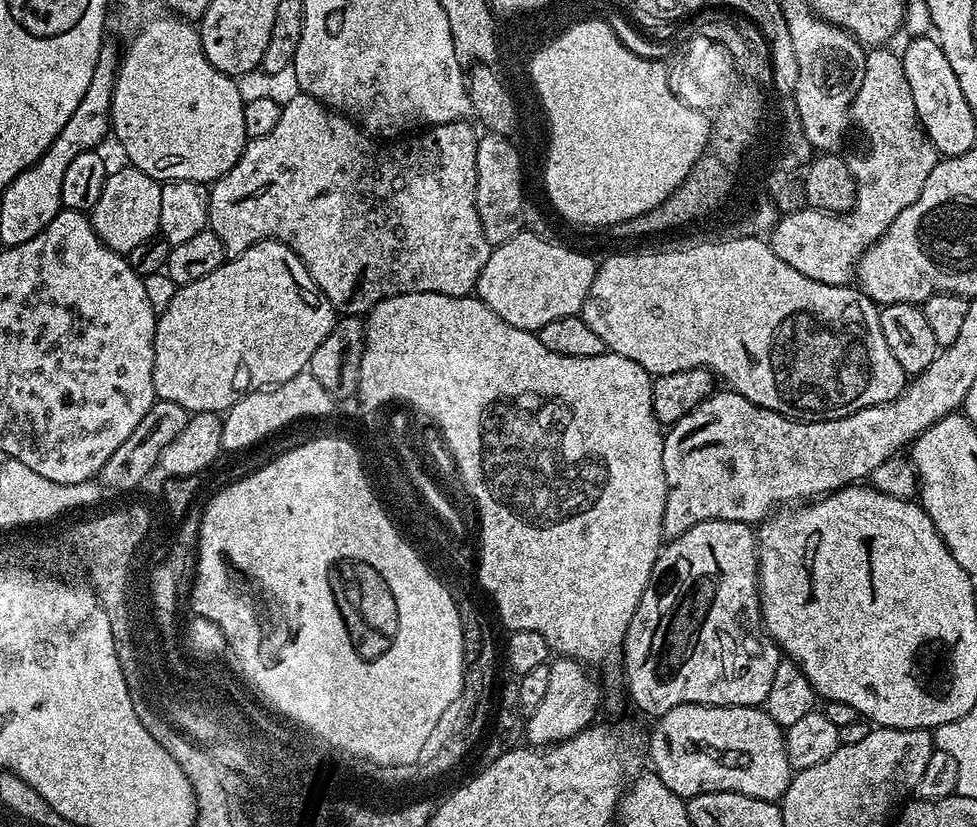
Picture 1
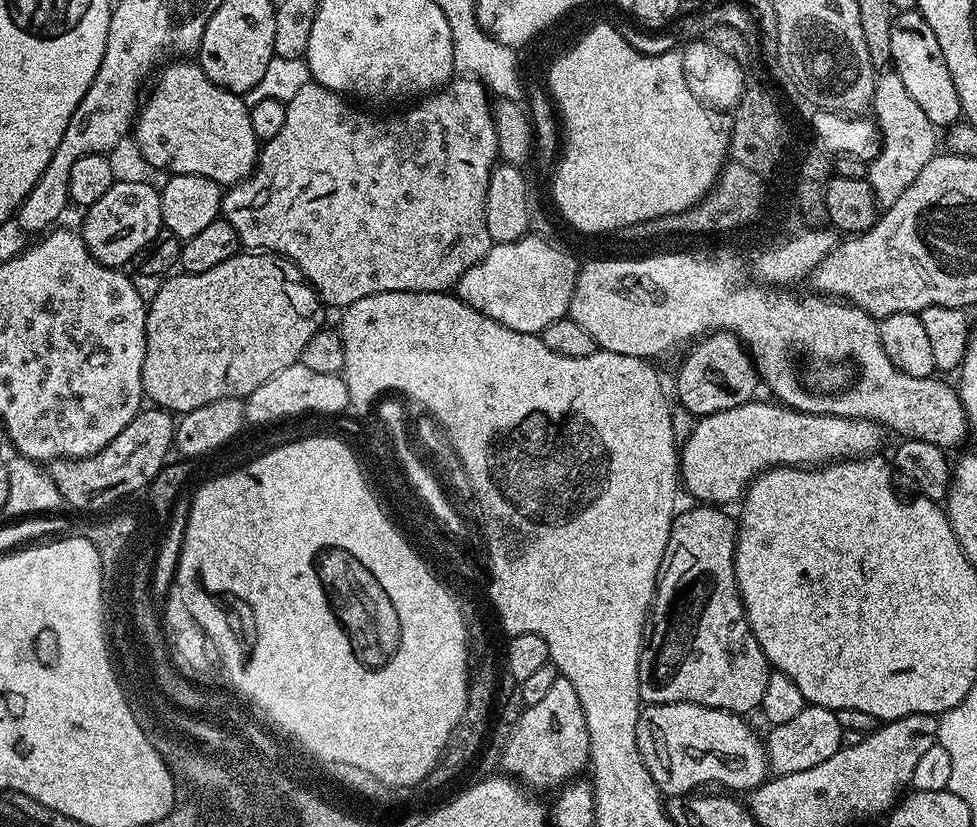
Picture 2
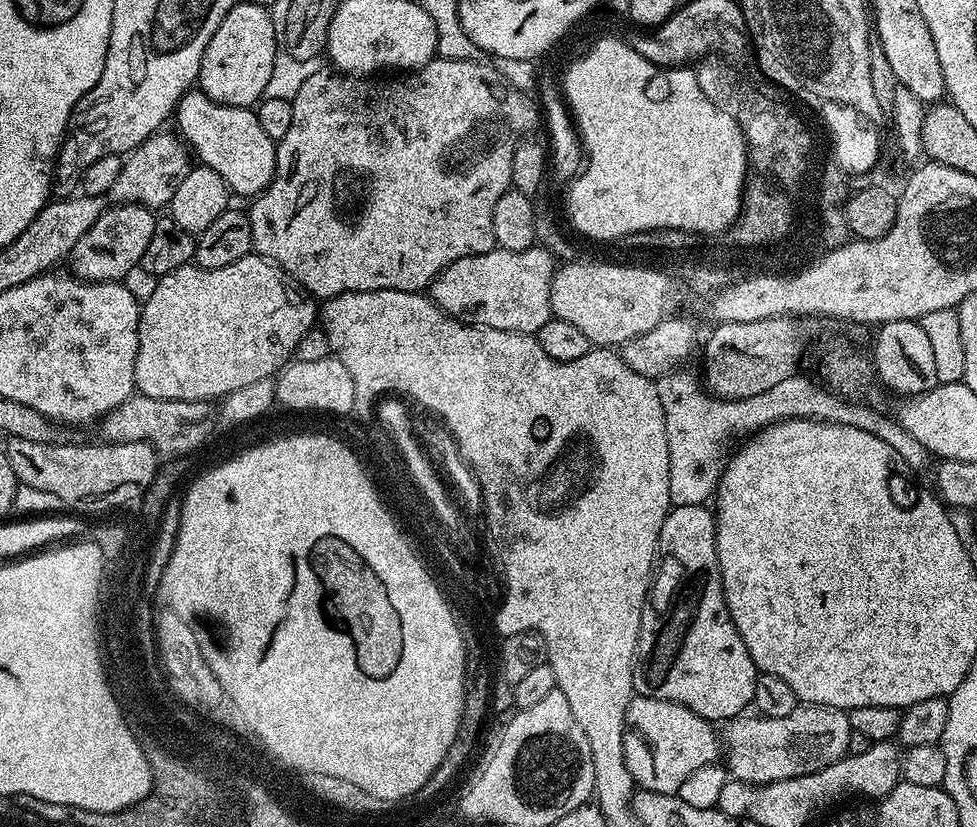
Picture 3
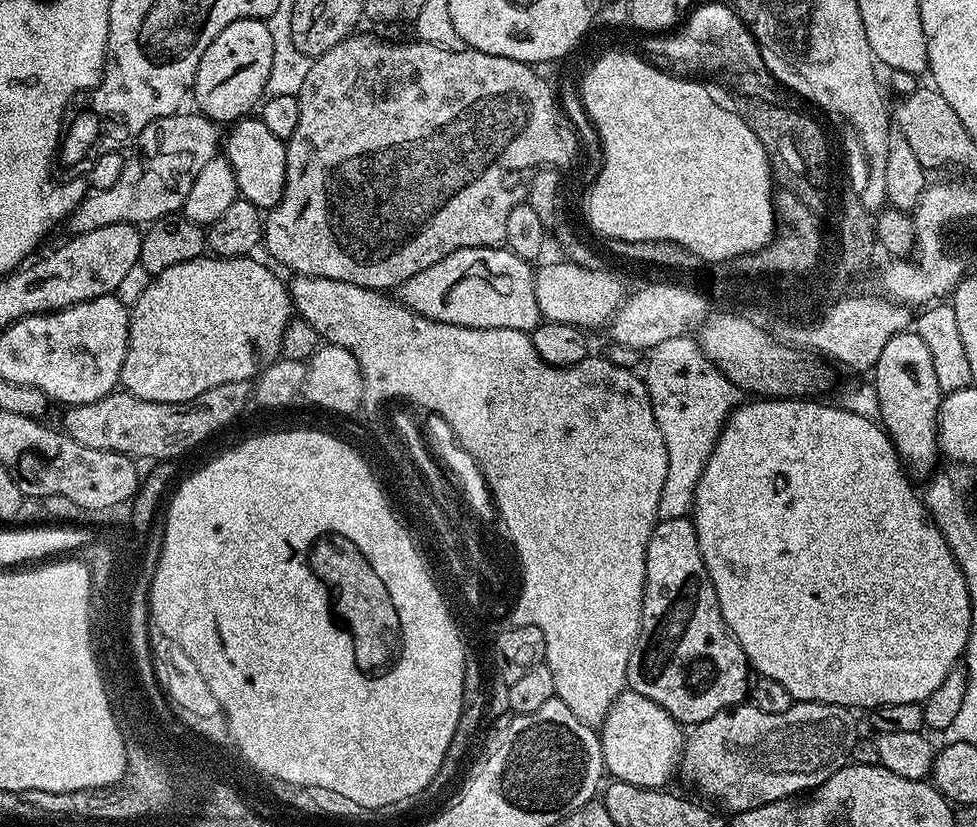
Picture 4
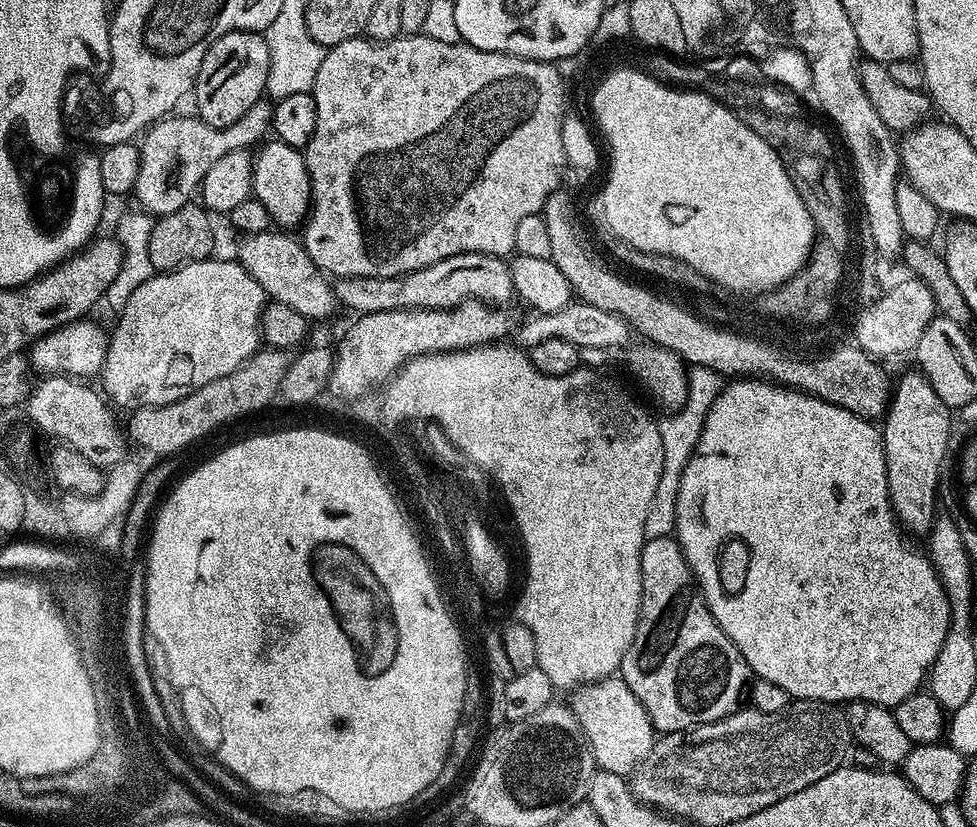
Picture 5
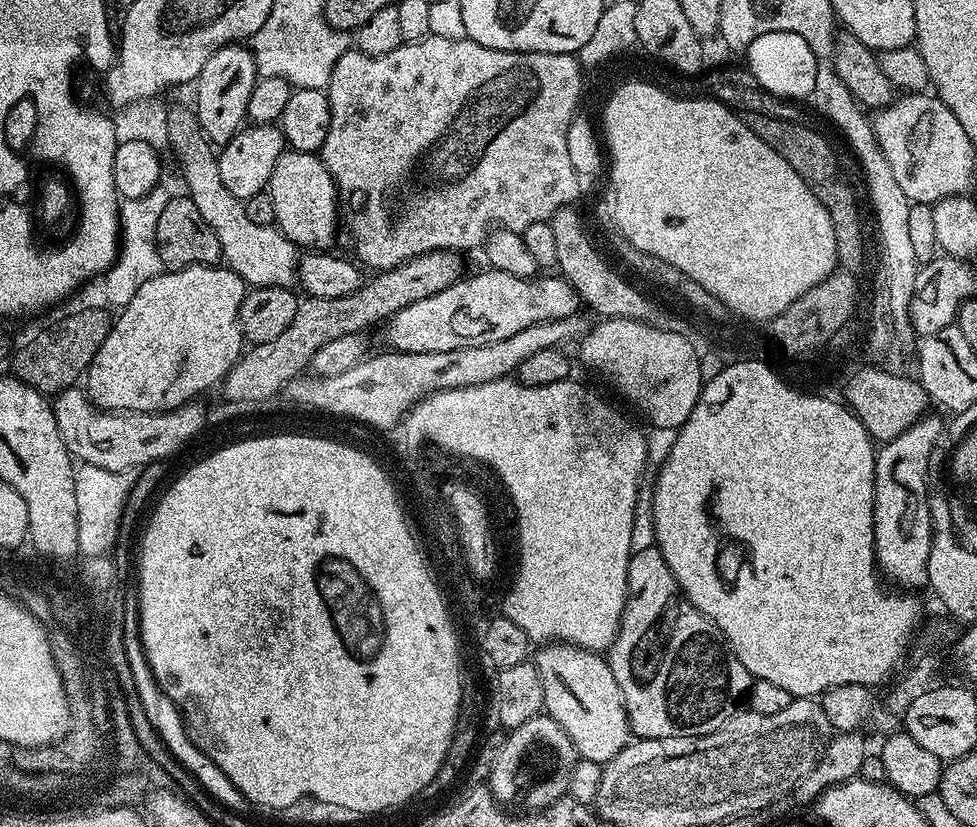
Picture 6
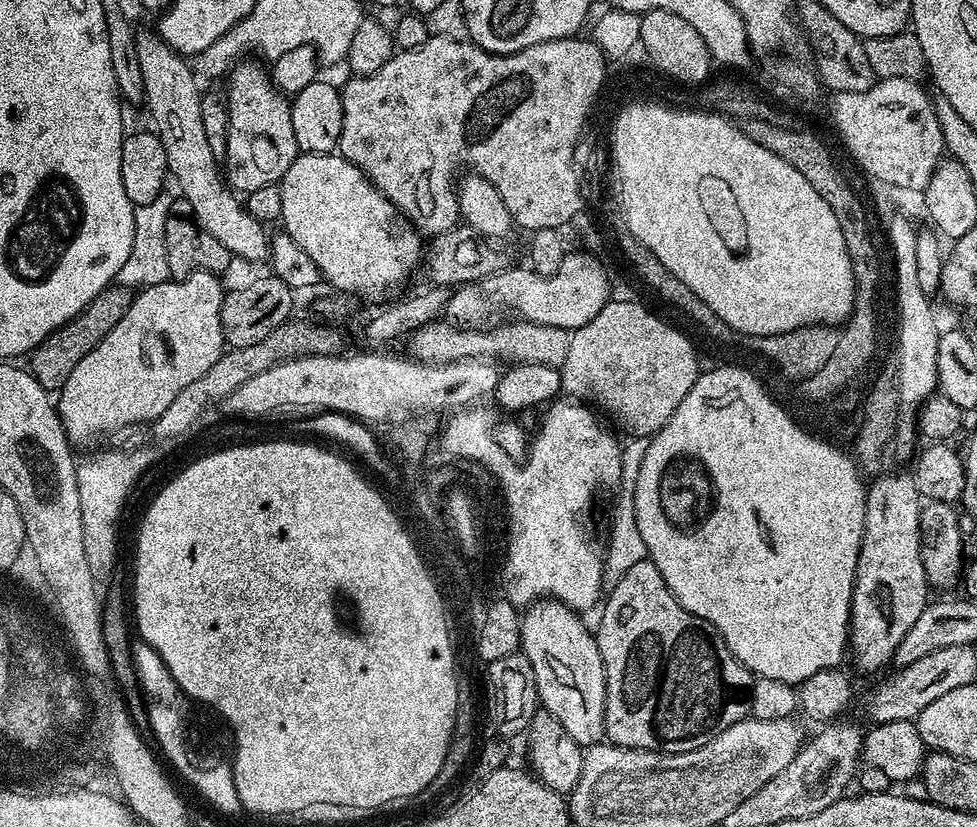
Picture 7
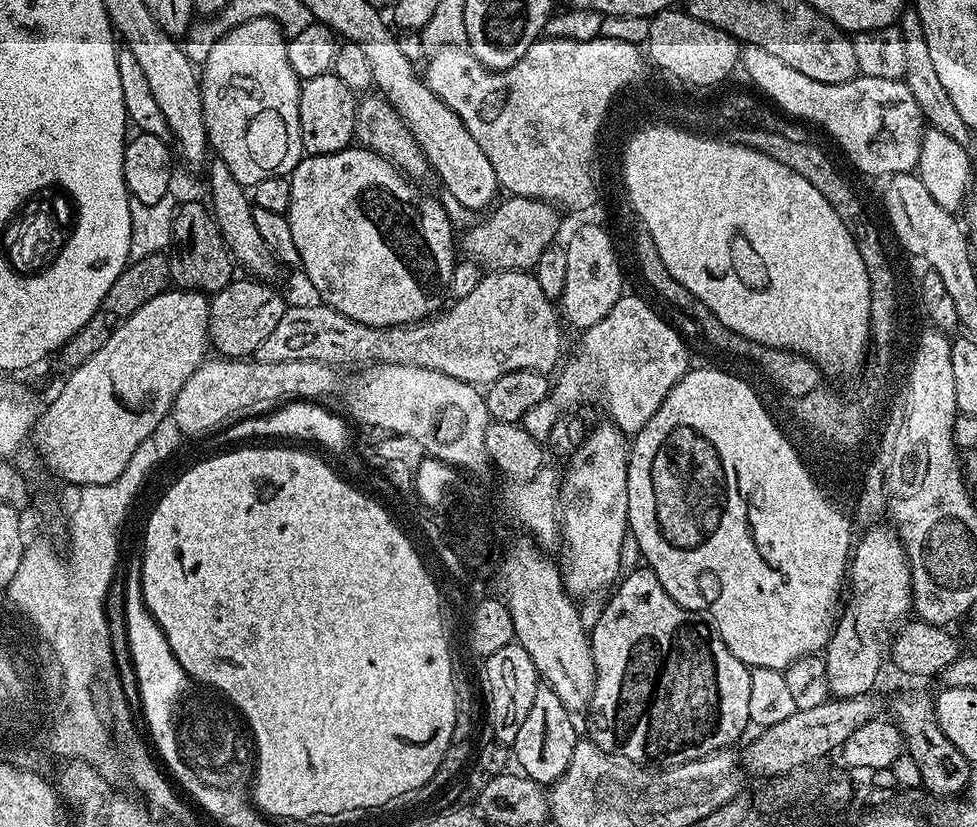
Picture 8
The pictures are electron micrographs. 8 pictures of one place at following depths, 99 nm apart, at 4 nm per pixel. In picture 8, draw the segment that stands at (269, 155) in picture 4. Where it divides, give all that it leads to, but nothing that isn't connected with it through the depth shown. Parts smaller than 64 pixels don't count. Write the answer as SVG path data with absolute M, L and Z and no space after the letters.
M349 146L329 156L305 155L297 168L292 171L290 177L290 206L287 210L290 222L290 234L294 234L294 243L298 245L300 255L299 267L304 268L312 288L317 292L319 299L328 304L334 310L346 314L346 318L354 318L354 322L362 322L366 326L398 326L399 324L415 324L429 319L433 314L441 311L446 300L446 289L453 270L458 263L458 248L452 244L452 232L454 225L448 211L439 199L432 196L423 196L415 188L413 181L405 176L399 168L394 167L386 158L382 158L377 152L371 152L368 148Z

